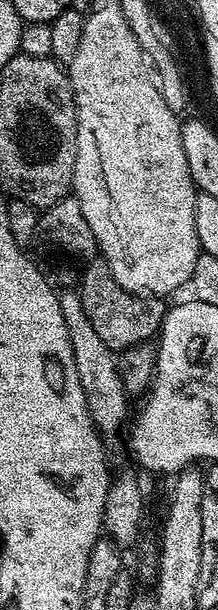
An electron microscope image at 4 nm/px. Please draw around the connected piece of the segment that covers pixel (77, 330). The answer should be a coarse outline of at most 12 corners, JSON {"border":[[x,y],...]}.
{"border":[[78,290],[59,304],[91,421],[100,436],[127,419],[116,352],[93,330]]}

